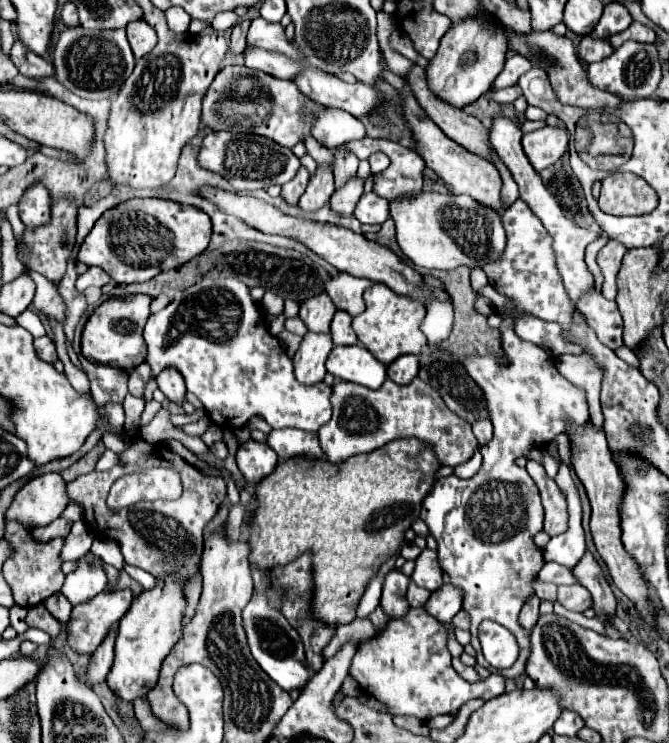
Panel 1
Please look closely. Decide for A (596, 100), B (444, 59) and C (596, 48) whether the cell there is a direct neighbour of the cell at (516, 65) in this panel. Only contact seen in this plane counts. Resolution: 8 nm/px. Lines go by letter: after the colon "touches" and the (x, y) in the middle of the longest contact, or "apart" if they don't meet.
A: touches (523, 56)
B: touches (500, 72)
C: apart

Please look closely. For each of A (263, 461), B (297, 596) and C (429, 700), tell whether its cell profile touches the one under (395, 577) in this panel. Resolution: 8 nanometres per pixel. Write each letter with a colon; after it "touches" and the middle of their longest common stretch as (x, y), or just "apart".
A: apart
B: apart
C: touches (402, 616)

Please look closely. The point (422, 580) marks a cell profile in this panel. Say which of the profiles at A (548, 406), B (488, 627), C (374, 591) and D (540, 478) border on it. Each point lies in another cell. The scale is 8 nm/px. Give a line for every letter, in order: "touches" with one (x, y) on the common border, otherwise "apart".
A: touches (438, 562)
B: apart
C: apart
D: apart

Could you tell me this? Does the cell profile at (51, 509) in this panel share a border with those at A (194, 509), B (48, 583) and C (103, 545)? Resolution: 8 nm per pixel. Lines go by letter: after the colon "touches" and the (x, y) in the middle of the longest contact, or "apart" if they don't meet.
A: touches (67, 493)
B: touches (20, 521)
C: apart

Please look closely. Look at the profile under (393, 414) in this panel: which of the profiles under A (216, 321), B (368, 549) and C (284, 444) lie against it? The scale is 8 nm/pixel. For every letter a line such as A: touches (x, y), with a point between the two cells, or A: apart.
A: touches (331, 411)
B: touches (385, 445)
C: touches (320, 444)

